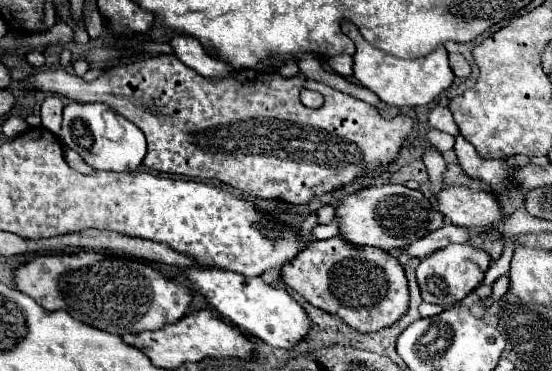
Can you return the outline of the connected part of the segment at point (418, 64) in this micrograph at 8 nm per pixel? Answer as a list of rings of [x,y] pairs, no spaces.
[[[349,25],[347,35],[357,47],[357,51],[353,55],[353,73],[355,73],[357,81],[363,87],[371,89],[381,101],[385,101],[389,105],[397,105],[397,107],[427,105],[427,103],[435,101],[453,83],[453,71],[449,67],[449,57],[447,57],[447,51],[443,45],[439,45],[435,51],[431,51],[431,55],[425,55],[419,59],[399,59],[399,57],[387,55],[385,51],[379,51],[371,43],[367,43],[355,25]]]

